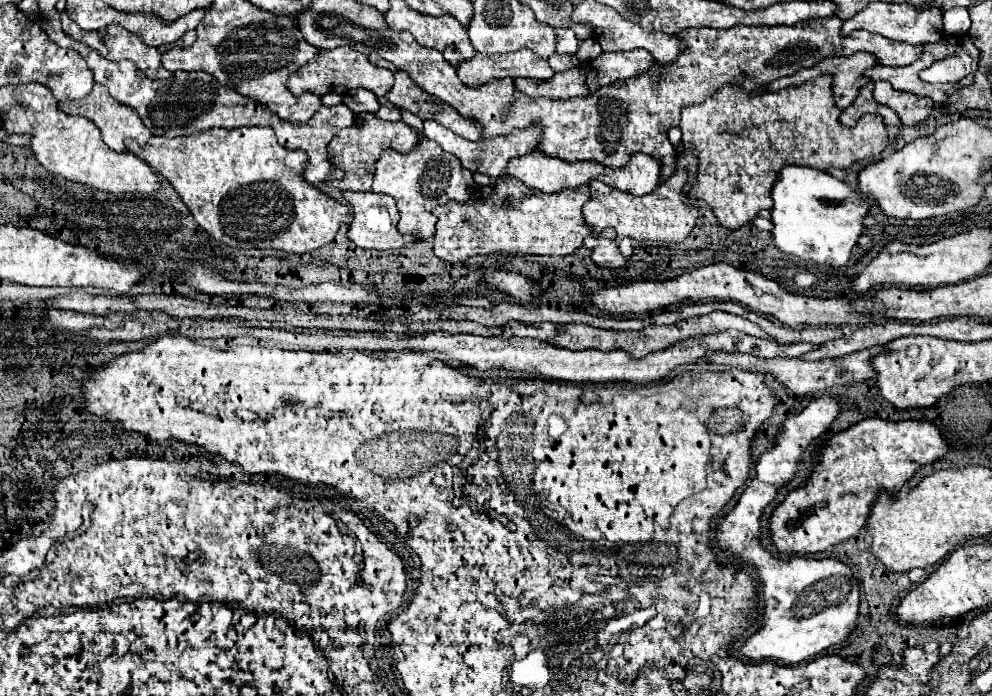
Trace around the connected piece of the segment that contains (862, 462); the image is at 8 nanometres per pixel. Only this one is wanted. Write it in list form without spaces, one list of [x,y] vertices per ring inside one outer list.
[[[864,419],[836,433],[820,451],[820,463],[812,479],[792,491],[772,513],[772,541],[782,553],[810,555],[856,535],[880,491],[896,495],[922,465],[940,461],[950,443],[932,421],[884,421]]]

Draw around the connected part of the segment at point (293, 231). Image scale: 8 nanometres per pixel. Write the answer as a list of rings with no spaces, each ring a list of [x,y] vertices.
[[[268,127],[210,129],[178,139],[150,137],[146,147],[140,149],[140,159],[144,159],[176,189],[178,197],[206,233],[230,247],[284,249],[302,255],[330,243],[340,229],[340,223],[347,222],[350,217],[348,205],[340,205],[300,177],[300,169],[304,169],[306,161],[304,153],[300,153],[300,149],[284,149]]]

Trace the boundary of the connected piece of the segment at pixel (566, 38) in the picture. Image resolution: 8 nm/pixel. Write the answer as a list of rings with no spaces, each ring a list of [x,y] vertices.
[[[556,29],[558,33],[558,53],[568,55],[568,53],[576,53],[578,49],[578,39],[570,29]]]

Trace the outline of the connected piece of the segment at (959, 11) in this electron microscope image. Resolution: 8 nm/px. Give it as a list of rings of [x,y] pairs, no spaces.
[[[955,7],[943,13],[944,33],[947,35],[966,34],[970,25],[970,16],[964,7]]]

